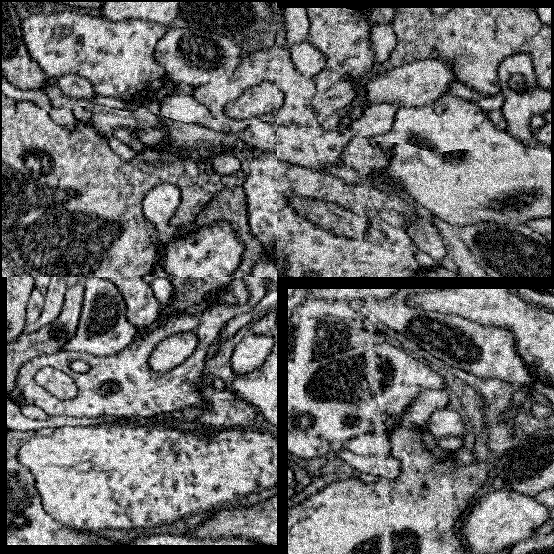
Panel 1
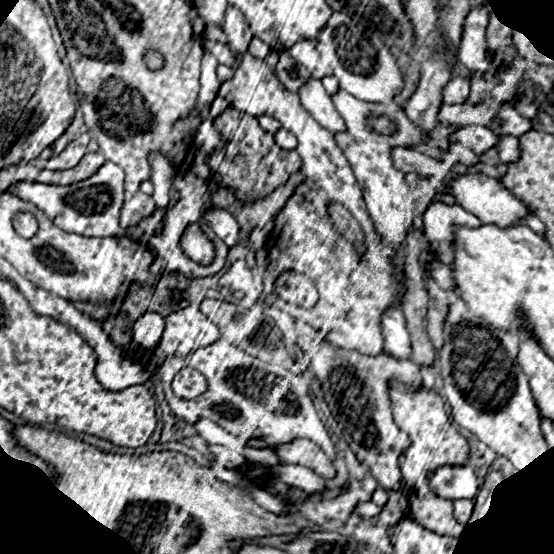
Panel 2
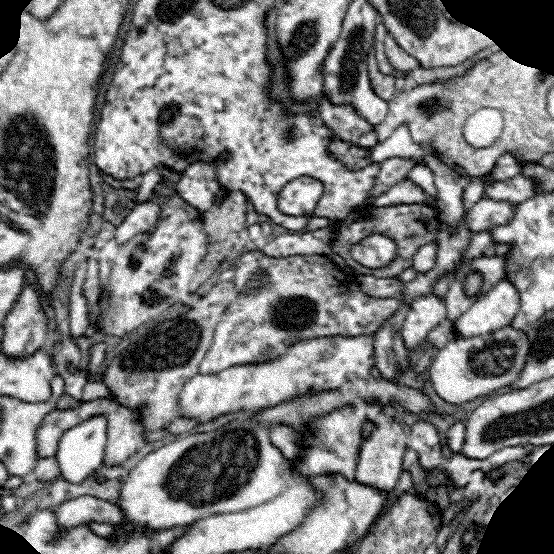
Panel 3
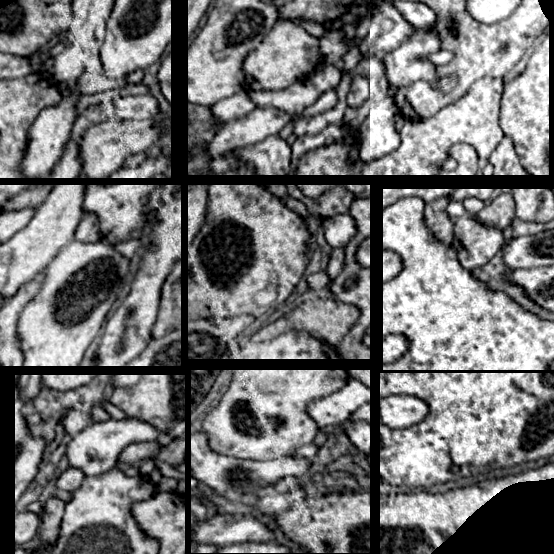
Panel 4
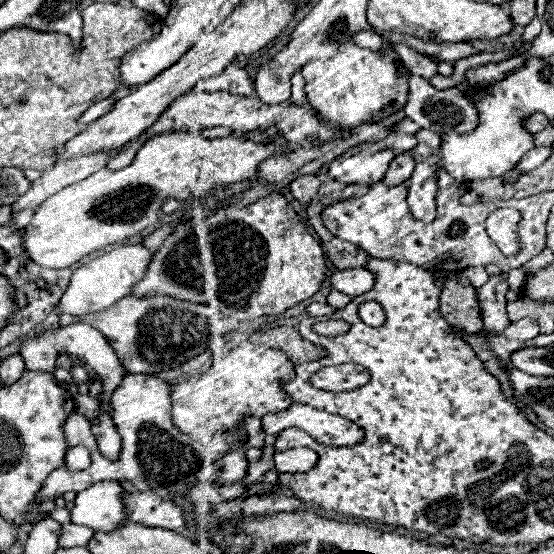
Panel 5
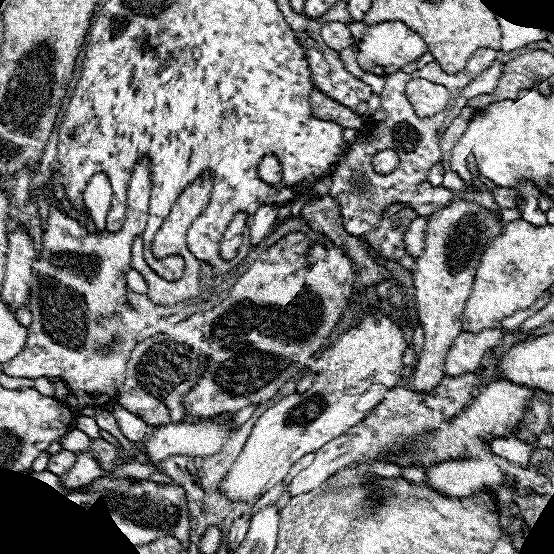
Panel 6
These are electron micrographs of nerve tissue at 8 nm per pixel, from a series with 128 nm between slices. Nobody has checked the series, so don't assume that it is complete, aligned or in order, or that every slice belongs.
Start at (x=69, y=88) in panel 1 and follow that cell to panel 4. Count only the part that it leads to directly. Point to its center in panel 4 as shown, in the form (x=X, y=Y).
(x=360, y=90)

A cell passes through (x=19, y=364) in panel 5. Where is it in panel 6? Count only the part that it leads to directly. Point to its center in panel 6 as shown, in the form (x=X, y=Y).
(x=59, y=463)

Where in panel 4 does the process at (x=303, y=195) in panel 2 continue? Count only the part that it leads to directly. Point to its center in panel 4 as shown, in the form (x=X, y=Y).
(x=249, y=255)

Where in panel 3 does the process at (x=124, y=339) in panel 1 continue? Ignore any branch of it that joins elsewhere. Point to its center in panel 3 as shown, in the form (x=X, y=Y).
(x=345, y=69)

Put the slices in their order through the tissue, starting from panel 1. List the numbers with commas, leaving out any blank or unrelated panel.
1, 2, 3, 4, 5, 6

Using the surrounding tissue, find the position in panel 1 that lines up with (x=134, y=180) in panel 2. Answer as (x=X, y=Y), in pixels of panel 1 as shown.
(x=120, y=280)

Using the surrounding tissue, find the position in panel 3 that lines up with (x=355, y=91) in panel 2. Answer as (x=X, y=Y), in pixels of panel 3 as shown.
(x=453, y=351)

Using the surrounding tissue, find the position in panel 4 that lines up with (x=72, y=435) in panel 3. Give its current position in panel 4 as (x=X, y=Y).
(x=97, y=462)

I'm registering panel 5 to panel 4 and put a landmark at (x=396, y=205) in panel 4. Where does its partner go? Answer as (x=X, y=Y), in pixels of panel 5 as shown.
(x=401, y=260)

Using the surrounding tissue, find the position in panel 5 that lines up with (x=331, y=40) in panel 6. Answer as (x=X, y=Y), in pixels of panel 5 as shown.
(x=521, y=337)

